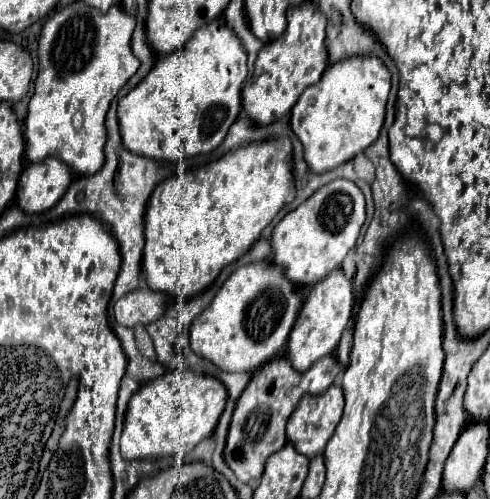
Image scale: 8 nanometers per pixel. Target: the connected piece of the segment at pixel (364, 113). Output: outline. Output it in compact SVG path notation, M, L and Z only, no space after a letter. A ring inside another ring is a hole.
M349 57L325 69L321 81L301 93L291 113L291 129L303 143L305 163L311 173L325 173L363 153L377 137L385 119L385 103L391 73L383 61L371 57Z

